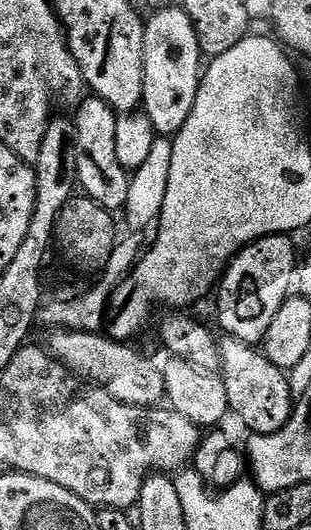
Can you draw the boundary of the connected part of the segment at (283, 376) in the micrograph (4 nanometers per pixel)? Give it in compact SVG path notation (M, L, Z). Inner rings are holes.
M222 335L218 344L221 377L229 395L231 410L251 430L250 433L257 436L278 434L294 411L295 395L291 391L290 377L250 343L231 335Z

